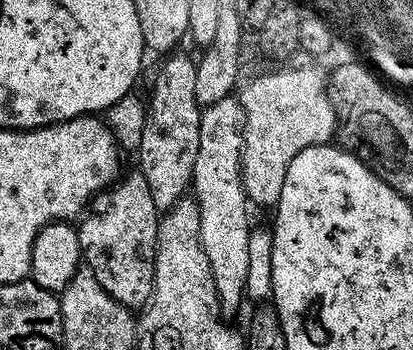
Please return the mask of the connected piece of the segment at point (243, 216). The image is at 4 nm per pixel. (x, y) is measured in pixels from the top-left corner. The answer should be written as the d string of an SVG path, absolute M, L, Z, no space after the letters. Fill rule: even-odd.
M233 97L217 101L214 104L211 104L210 107L206 107L202 110L201 124L199 125L199 154L195 157L195 165L193 166L193 182L191 184L191 191L196 198L199 217L201 218L199 221L199 237L203 241L203 249L211 261L211 273L215 277L215 289L217 290L217 296L221 302L221 310L226 316L235 314L236 311L240 309L241 302L246 302L247 299L245 286L247 285L247 241L249 240L249 233L251 230L251 222L249 223L249 210L251 210L251 207L247 202L245 186L241 184L241 145L243 142L244 121L245 114L243 113L241 104Z

